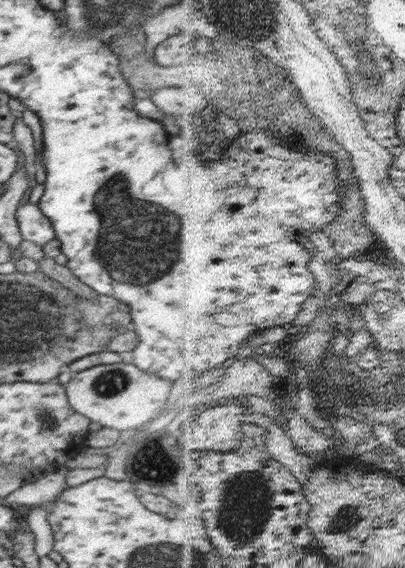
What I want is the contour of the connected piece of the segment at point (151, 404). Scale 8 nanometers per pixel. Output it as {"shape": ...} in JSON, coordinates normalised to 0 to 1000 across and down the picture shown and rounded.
{"shape":[[[301,636],[274,643],[237,643],[188,655],[158,678],[173,715],[225,743],[244,745],[252,754],[289,759],[348,755],[378,731],[388,731],[420,694],[430,676],[415,667],[393,667],[348,653],[328,641]]]}

